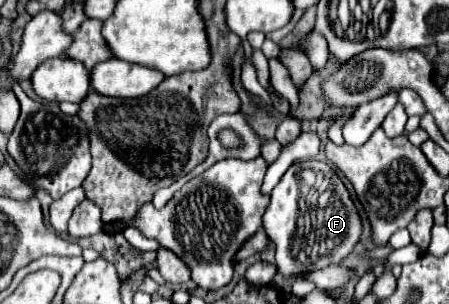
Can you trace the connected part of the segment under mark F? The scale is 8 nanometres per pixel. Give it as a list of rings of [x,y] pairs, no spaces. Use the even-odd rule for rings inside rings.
[[[309,160],[309,166],[305,166],[305,170],[301,170],[301,168],[299,168],[299,164],[293,164],[293,166],[291,166],[291,168],[283,174],[281,182],[279,182],[279,184],[273,188],[273,192],[271,192],[271,204],[269,204],[269,208],[265,210],[265,214],[263,214],[263,228],[265,228],[267,236],[269,236],[269,240],[275,244],[275,260],[277,260],[277,270],[279,270],[279,272],[283,272],[285,276],[293,276],[293,274],[301,274],[301,272],[309,272],[309,270],[325,268],[325,266],[331,266],[331,264],[341,264],[341,262],[343,262],[343,260],[345,260],[345,258],[353,252],[353,248],[355,248],[355,244],[357,244],[357,238],[359,238],[359,234],[361,234],[361,224],[359,224],[357,208],[355,208],[353,200],[349,198],[347,188],[343,186],[341,178],[333,172],[333,168],[331,168],[327,162],[321,162],[321,160]],[[299,182],[301,182],[301,210],[299,210]],[[295,232],[297,232],[297,246],[295,246],[295,242],[293,242]]]

